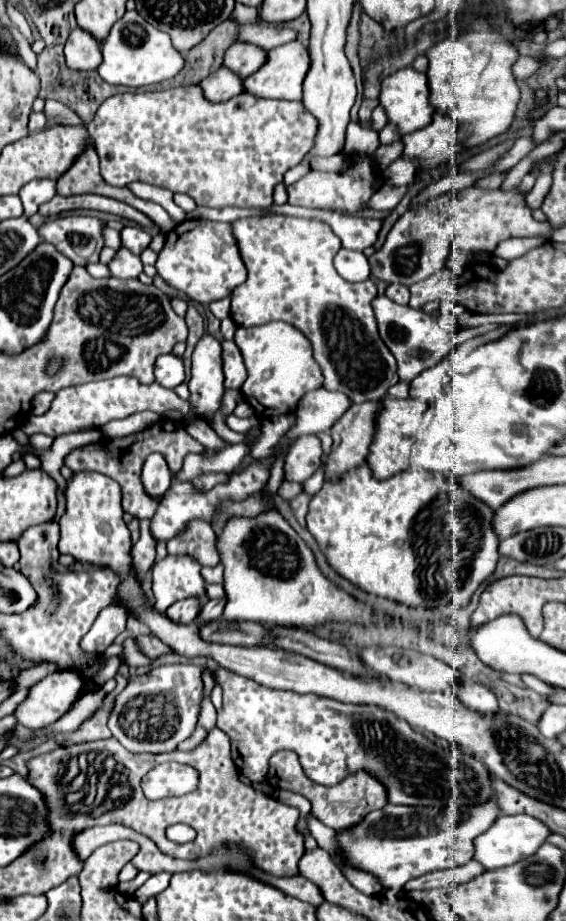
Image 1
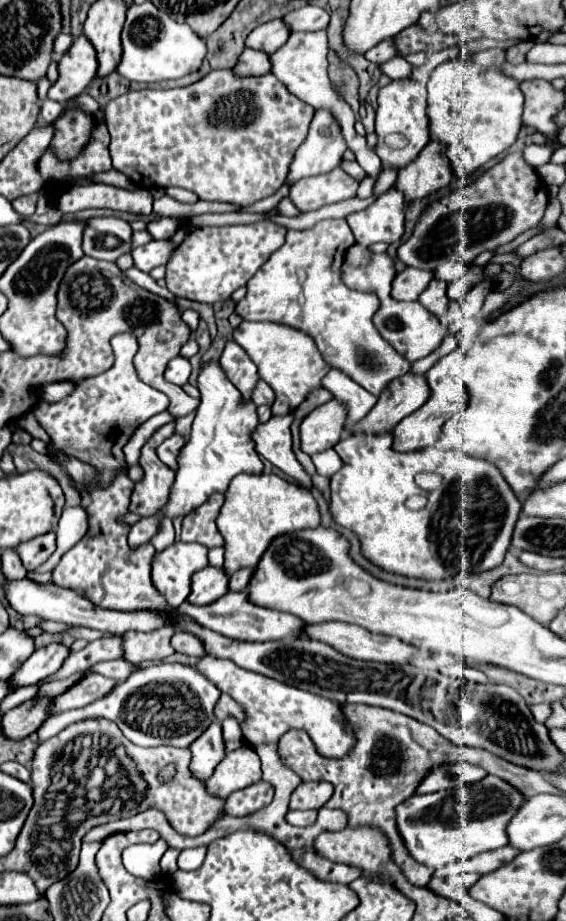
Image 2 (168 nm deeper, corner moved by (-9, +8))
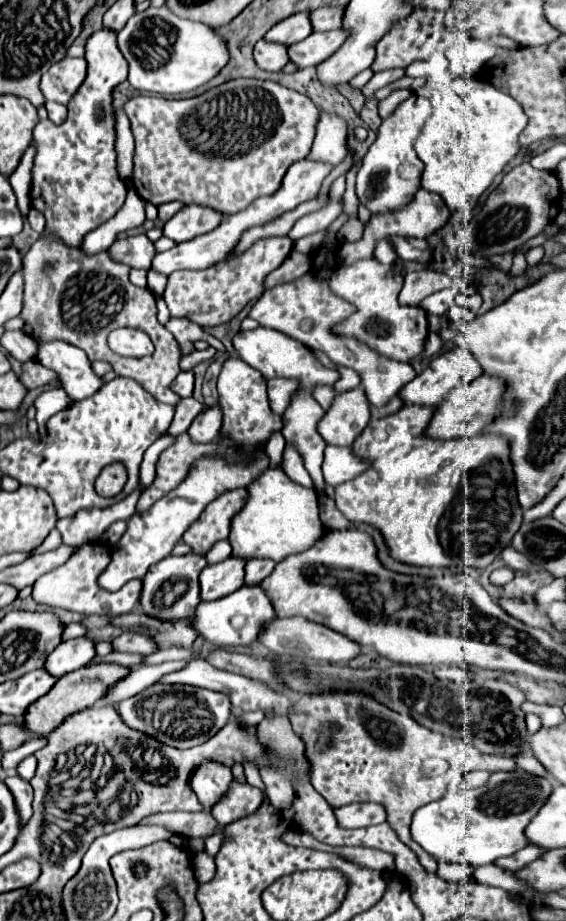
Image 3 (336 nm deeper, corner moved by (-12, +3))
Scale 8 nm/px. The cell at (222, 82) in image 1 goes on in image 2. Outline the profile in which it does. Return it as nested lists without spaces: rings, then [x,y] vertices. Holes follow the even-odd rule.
[[[245,49],[237,61],[237,65],[233,67],[235,77],[261,77],[265,73],[269,73],[271,63],[269,63],[269,55],[263,51],[253,51],[253,49]]]

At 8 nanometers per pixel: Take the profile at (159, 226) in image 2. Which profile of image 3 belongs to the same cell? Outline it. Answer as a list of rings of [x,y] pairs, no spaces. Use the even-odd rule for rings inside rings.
[[[188,204],[164,224],[164,236],[172,238],[174,242],[192,240],[200,234],[214,230],[222,222],[222,218],[224,214],[216,214],[216,210],[208,210],[206,206]]]

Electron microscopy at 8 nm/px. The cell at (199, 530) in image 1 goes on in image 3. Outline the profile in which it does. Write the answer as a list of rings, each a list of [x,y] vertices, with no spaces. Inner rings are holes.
[[[246,488],[220,494],[220,498],[216,498],[216,502],[210,502],[204,508],[204,514],[184,532],[182,540],[188,546],[192,546],[196,554],[208,552],[214,542],[228,538],[230,522],[244,508],[246,498],[248,498]]]

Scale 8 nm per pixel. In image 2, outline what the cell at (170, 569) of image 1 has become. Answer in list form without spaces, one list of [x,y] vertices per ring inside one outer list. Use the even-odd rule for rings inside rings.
[[[177,541],[153,557],[153,585],[171,607],[181,605],[187,599],[193,573],[209,565],[207,551],[205,545]]]

